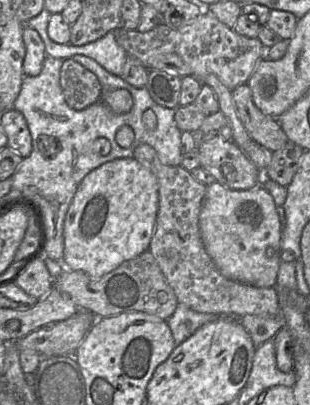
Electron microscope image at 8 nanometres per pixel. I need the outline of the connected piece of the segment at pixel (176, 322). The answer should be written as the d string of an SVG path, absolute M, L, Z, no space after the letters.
M179 303L173 315L167 320L174 338L175 347L192 336L201 326L219 318L228 317L196 312L187 305Z

